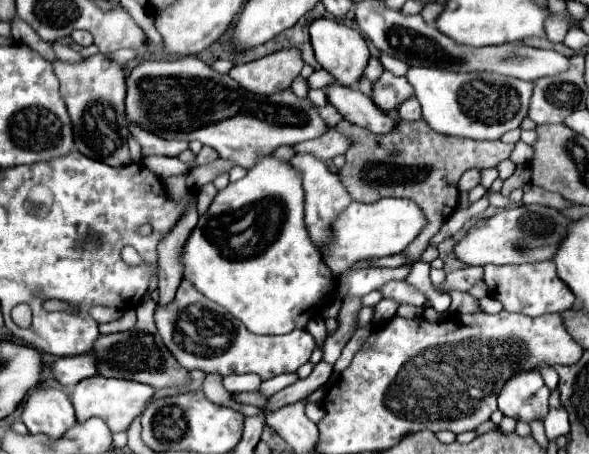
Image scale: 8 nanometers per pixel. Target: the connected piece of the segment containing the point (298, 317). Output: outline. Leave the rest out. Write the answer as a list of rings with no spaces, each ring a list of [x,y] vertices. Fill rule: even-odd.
[[[273,156],[259,158],[243,180],[229,184],[215,196],[181,250],[181,266],[185,280],[229,310],[253,334],[289,334],[295,328],[305,328],[337,292],[337,278],[321,262],[321,254],[305,230],[301,178],[287,162]]]

